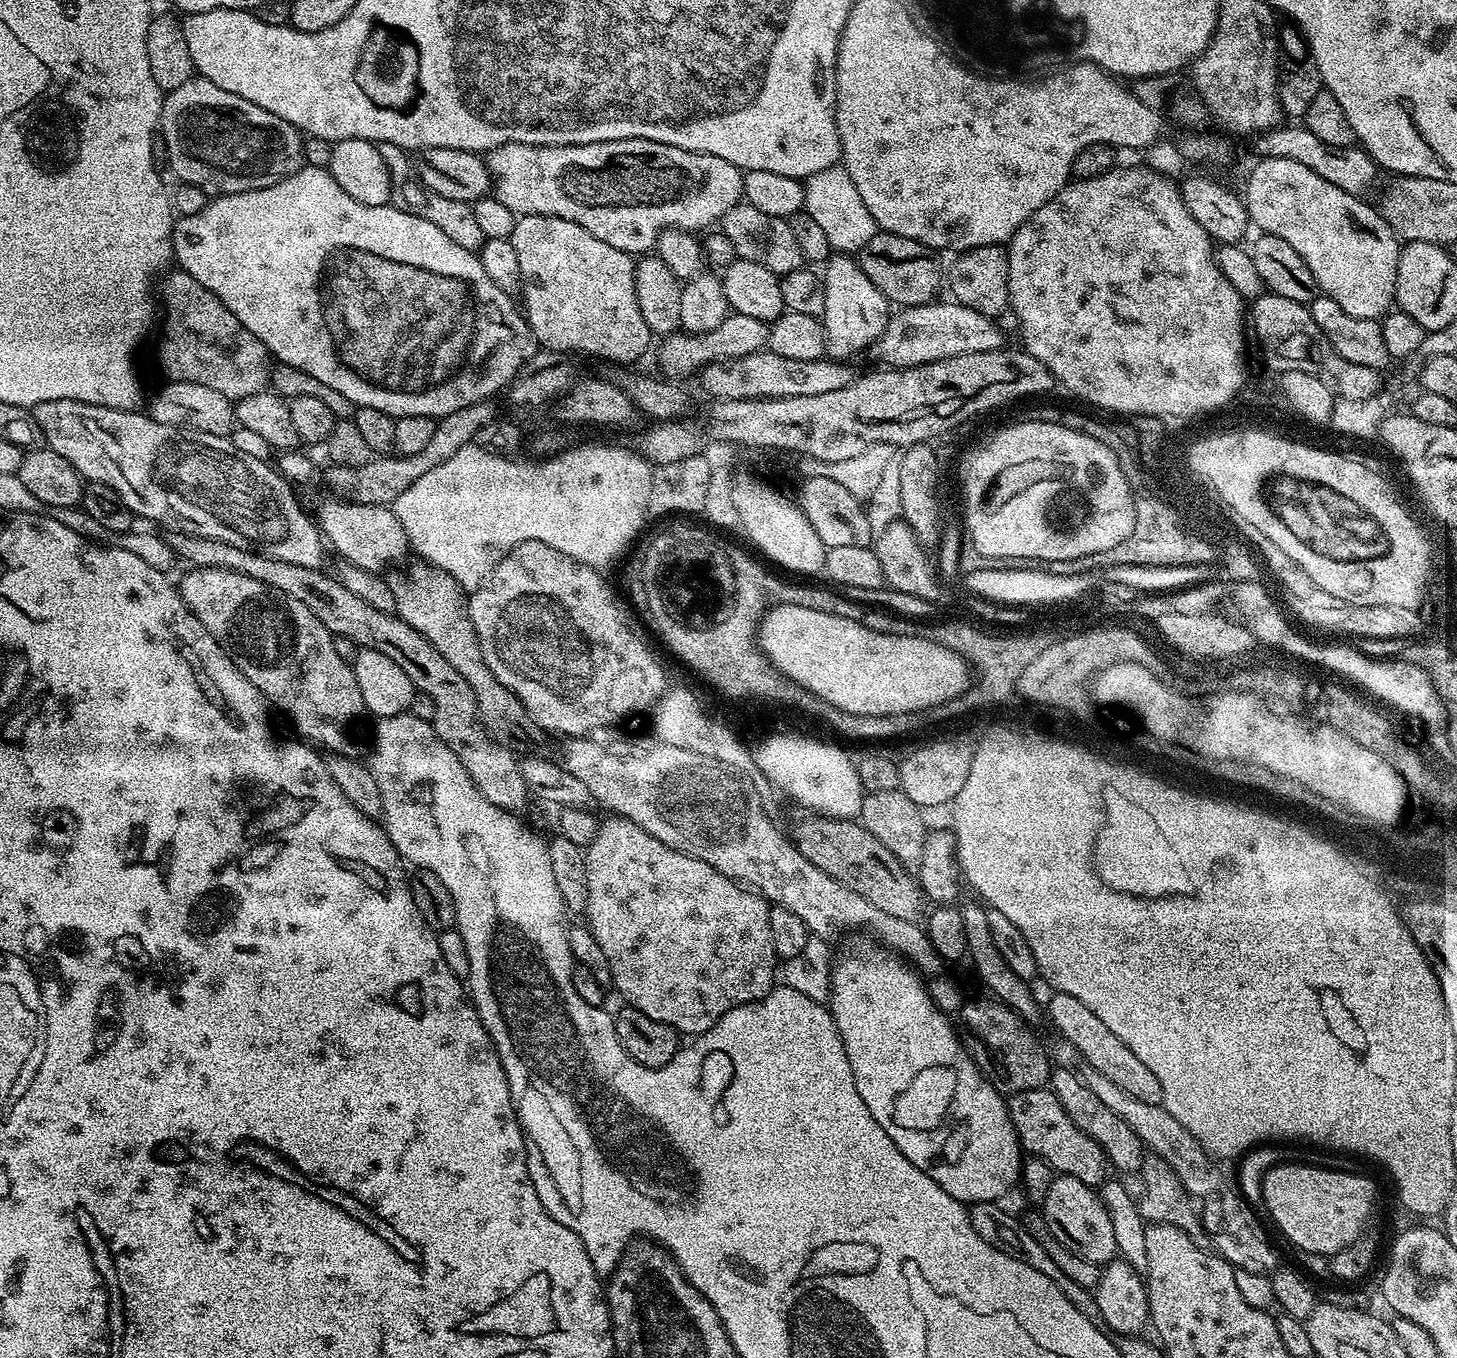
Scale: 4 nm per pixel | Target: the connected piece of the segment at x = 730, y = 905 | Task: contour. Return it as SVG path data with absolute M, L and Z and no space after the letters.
M608 818L600 825L594 842L589 844L586 858L586 890L588 891L588 911L586 927L594 934L598 946L602 946L602 954L606 954L606 962L610 966L611 983L625 996L631 1007L642 1010L646 1018L654 1018L658 1022L668 1024L677 1033L692 1032L699 1034L710 1030L730 1010L743 1004L762 999L772 991L778 980L778 957L774 950L774 938L770 938L770 904L759 892L741 886L737 881L723 876L714 866L702 862L693 856L682 854L654 838L646 830L642 830L634 822L623 818Z

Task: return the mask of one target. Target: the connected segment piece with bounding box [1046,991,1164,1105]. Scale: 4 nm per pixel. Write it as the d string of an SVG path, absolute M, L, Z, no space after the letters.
M1053 991L1051 995L1048 1008L1046 1004L1046 1016L1048 1012L1053 1026L1060 1031L1057 1032L1059 1039L1070 1042L1070 1046L1074 1046L1074 1050L1078 1050L1078 1054L1082 1054L1082 1058L1086 1058L1086 1062L1090 1062L1090 1066L1098 1070L1098 1074L1110 1078L1110 1082L1126 1090L1130 1098L1138 1102L1163 1105L1162 1086L1158 1083L1158 1077L1130 1051L1130 1046L1126 1046L1122 1038L1117 1038L1087 1006L1082 1006L1082 1002L1074 998L1074 994Z

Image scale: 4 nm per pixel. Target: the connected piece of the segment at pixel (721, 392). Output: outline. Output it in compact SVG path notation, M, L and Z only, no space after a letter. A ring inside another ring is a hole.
M767 350L746 354L745 357L728 361L707 364L699 373L700 384L717 400L773 400L774 398L806 398L809 394L830 394L830 390L842 390L842 386L850 386L854 378L845 363L831 358L819 360L803 360L802 358L782 358L782 354L774 354Z

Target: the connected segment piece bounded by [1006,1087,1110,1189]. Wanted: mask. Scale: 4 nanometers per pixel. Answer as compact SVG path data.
M1047 1087L1011 1093L1006 1103L1021 1149L1029 1157L1044 1160L1059 1175L1073 1176L1078 1178L1078 1182L1086 1182L1094 1189L1099 1189L1109 1179L1109 1160L1102 1146L1070 1122L1066 1110L1062 1110L1062 1102L1058 1102L1056 1095Z

